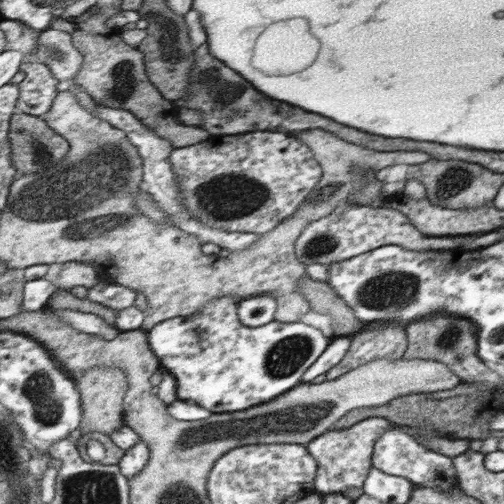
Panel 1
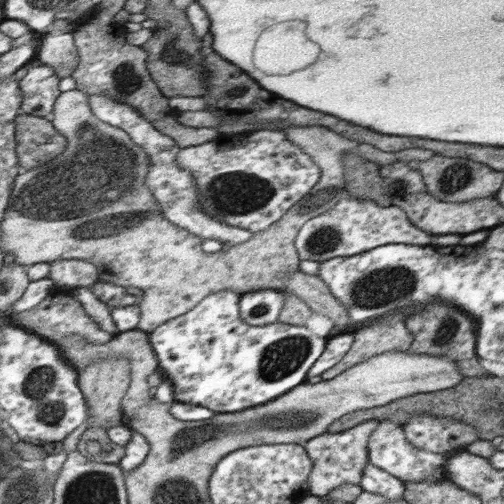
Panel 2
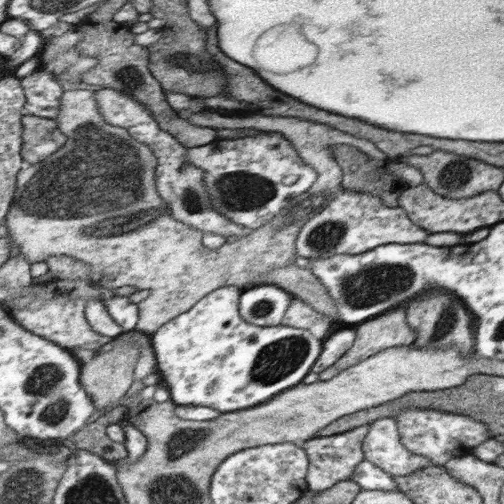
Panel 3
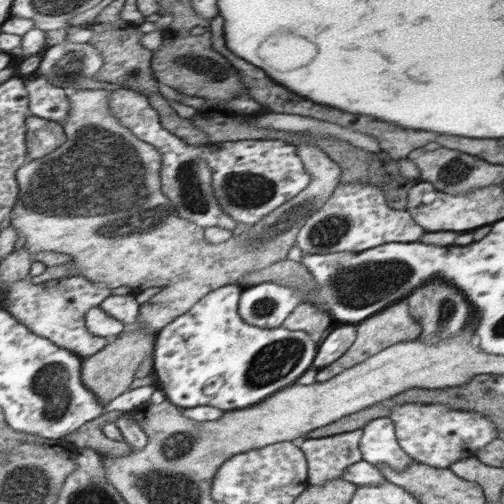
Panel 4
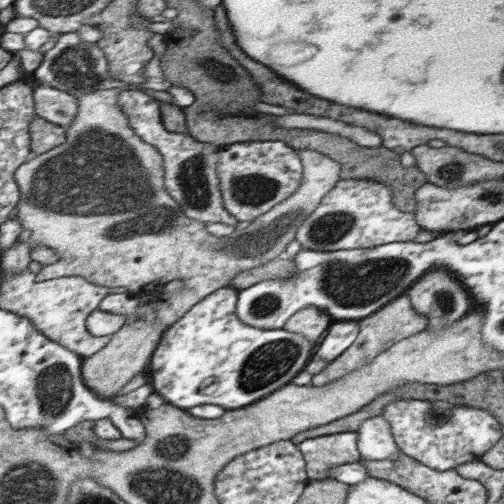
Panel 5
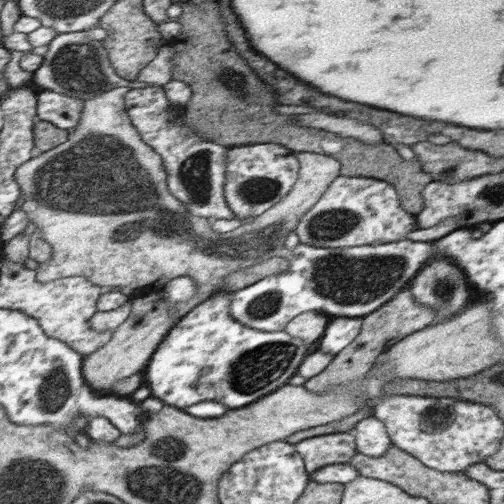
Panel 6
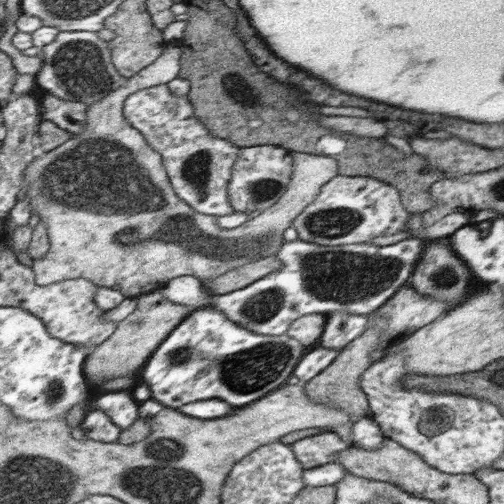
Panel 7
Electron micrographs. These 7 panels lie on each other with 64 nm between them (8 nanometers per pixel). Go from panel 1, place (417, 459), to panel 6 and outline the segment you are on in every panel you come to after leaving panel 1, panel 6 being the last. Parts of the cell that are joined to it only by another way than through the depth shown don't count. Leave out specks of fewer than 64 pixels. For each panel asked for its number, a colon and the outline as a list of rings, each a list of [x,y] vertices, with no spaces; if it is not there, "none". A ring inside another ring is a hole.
2: [[[379,420],[377,422],[377,428],[369,434],[367,438],[367,462],[385,470],[387,474],[399,478],[401,482],[403,480],[437,480],[437,478],[449,478],[447,474],[447,460],[443,460],[441,456],[437,454],[431,454],[431,452],[423,452],[415,446],[411,446],[407,440],[405,440],[405,434],[403,434],[403,428],[393,422],[393,420]]]
3: [[[379,418],[369,424],[369,430],[361,444],[361,452],[367,462],[393,476],[407,476],[431,464],[427,458],[409,452],[399,442],[397,424],[393,418]]]
4: [[[375,418],[367,422],[365,428],[361,428],[361,440],[359,440],[359,452],[361,462],[379,464],[385,462],[393,470],[405,470],[413,458],[407,456],[395,438],[395,428],[389,418]]]
5: [[[381,416],[361,422],[361,426],[355,432],[359,456],[367,460],[385,460],[397,456],[399,448],[391,436],[389,424]]]
6: [[[373,416],[359,420],[357,426],[351,430],[351,436],[355,438],[357,452],[369,456],[381,456],[387,446],[391,446],[391,438],[385,432],[381,420],[375,420]]]

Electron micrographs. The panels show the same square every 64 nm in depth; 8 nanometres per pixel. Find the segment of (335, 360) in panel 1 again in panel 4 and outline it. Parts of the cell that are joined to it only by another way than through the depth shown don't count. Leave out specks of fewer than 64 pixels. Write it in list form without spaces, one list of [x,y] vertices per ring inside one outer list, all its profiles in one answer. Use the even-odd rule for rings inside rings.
[[[339,324],[339,326],[335,326],[325,336],[325,340],[319,344],[311,368],[321,370],[321,368],[333,364],[335,360],[339,360],[351,348],[355,338],[357,338],[357,326],[355,324]]]

